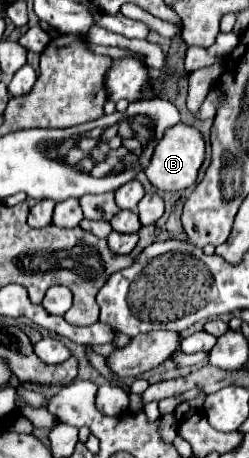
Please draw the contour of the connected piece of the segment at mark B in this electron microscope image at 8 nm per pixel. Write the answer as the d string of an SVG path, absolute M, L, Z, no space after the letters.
M178 122L176 126L172 126L170 130L166 130L164 138L158 142L158 146L154 148L152 160L148 164L148 168L144 170L148 180L152 182L152 186L156 186L158 190L166 190L166 192L180 192L190 188L196 182L198 170L204 162L204 152L206 152L206 144L204 144L204 136L198 128Z

